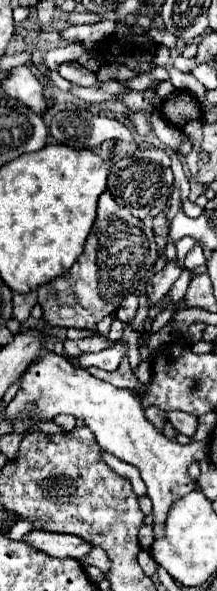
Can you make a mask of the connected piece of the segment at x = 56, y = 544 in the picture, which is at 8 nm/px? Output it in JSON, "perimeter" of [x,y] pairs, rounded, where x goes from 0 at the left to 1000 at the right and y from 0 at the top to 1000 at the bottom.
{"perimeter":[[[143,897],[97,910],[115,920],[161,927],[171,934],[207,934],[244,944],[382,944],[419,924],[355,907],[327,904],[263,904],[217,897]]]}

